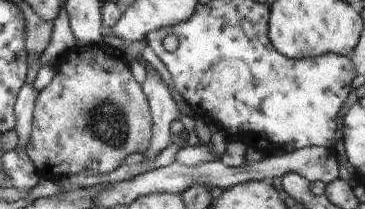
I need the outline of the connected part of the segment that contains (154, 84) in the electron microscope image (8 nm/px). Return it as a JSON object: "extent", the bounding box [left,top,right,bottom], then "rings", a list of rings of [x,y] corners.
{"extent":[142,69,184,161],"rings":[[[146,69],[146,81],[143,83],[143,88],[151,103],[154,131],[152,132],[151,146],[142,156],[146,161],[153,161],[160,155],[160,152],[172,144],[170,124],[174,120],[184,120],[184,114],[180,112],[176,100],[172,98],[170,90],[164,86],[158,72]]]}

